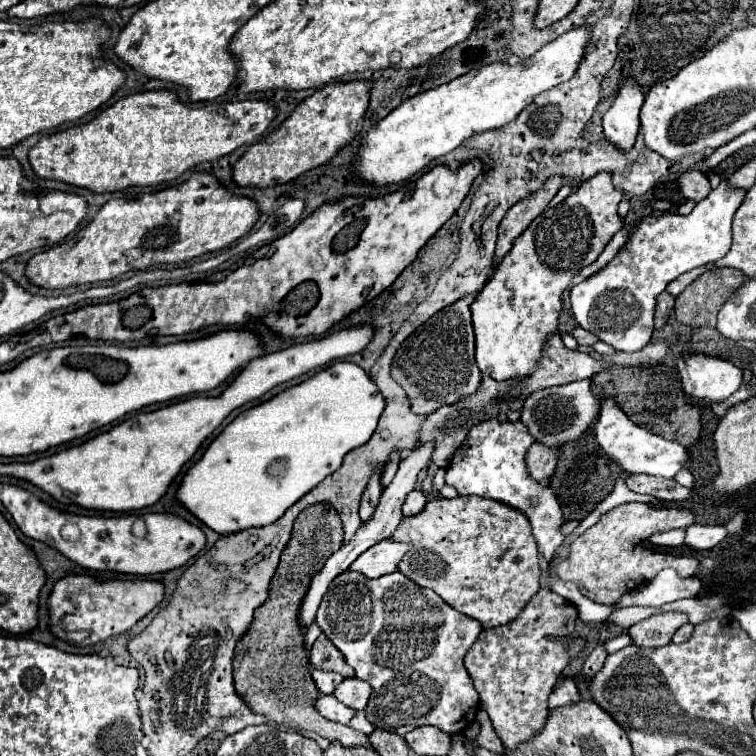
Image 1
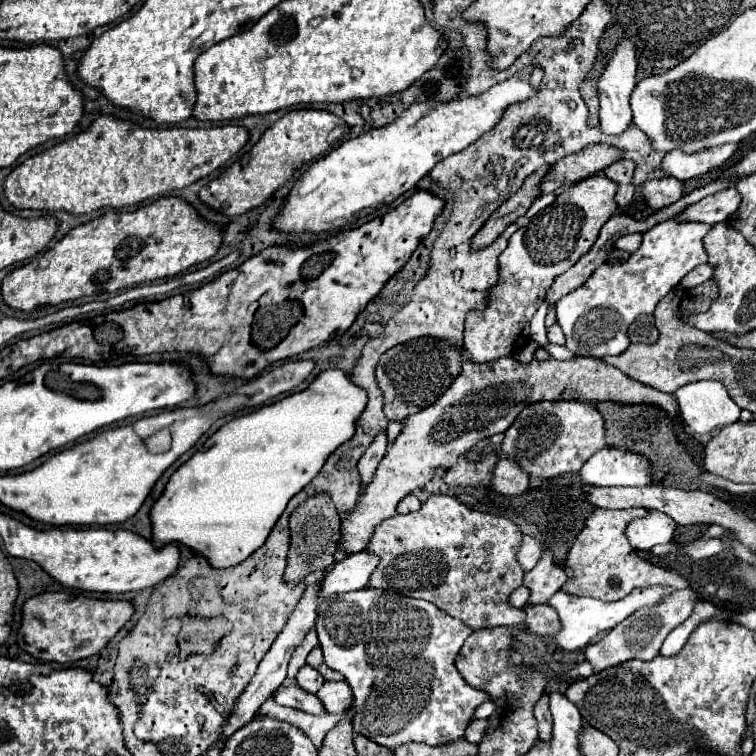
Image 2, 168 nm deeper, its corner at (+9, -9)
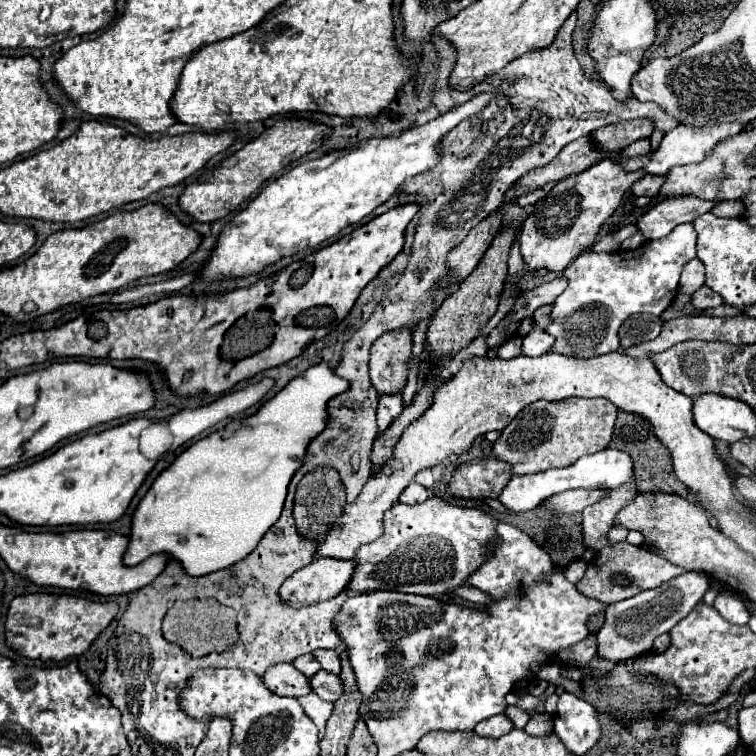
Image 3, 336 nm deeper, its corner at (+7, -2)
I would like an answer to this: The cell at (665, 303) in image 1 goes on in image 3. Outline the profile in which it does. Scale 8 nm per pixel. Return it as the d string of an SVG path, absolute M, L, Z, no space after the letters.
M636 314L630 316L620 328L620 348L630 348L648 340L654 340L662 330L664 320L660 316Z

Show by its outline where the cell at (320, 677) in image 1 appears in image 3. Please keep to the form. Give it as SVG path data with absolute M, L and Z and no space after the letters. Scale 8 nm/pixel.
M312 654L298 656L298 658L294 660L294 666L296 666L296 668L298 668L306 678L314 676L314 674L320 670L320 664L318 664L318 660L316 660Z

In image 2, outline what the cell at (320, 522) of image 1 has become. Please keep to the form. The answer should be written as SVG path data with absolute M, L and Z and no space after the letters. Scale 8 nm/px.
M314 495L306 499L298 509L290 515L290 551L286 559L286 571L284 581L288 585L298 585L304 581L310 573L326 571L336 559L334 553L338 549L340 541L340 519L336 513L336 507L328 495Z

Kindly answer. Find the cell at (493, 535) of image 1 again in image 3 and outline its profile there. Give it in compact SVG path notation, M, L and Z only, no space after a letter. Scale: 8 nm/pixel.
M436 496L422 504L396 504L384 514L384 532L374 542L358 548L356 568L346 592L394 590L406 594L446 596L450 588L462 586L490 550L488 544L496 536L496 520L478 508L452 506Z

